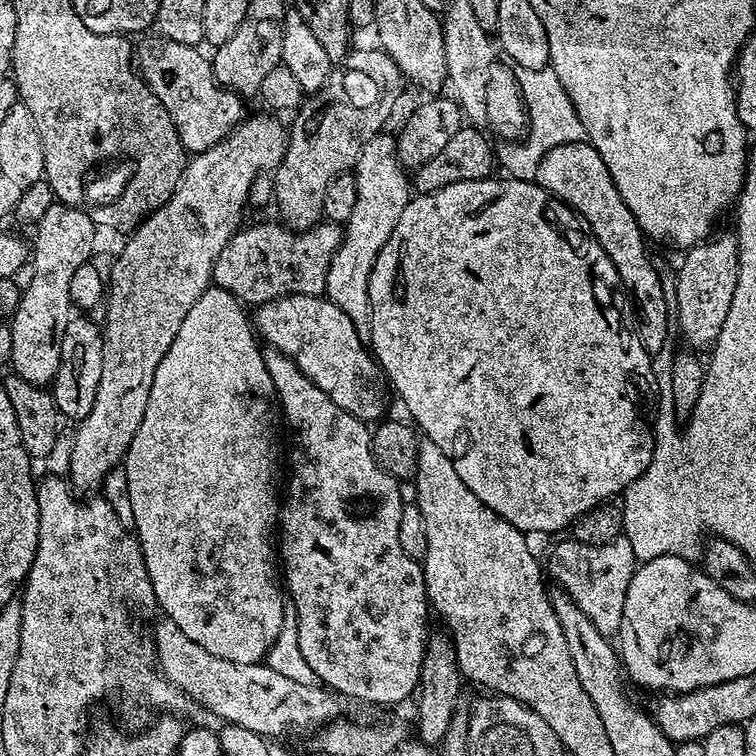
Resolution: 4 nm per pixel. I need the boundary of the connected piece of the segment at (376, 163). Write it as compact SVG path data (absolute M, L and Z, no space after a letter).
M381 134L370 138L370 142L362 146L362 154L358 154L354 175L358 198L354 201L354 211L343 225L344 237L330 262L324 290L328 300L334 302L338 310L344 311L350 322L354 322L359 332L364 334L372 323L370 274L374 262L382 246L386 246L386 238L394 234L394 226L398 226L398 218L402 218L402 210L406 210L410 199L410 176L396 157L395 135Z

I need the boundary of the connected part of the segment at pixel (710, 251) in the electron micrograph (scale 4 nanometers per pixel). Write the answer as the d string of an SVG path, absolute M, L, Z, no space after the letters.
M713 235L703 244L696 244L683 253L684 261L678 264L677 304L674 320L680 323L680 332L689 349L711 349L715 344L726 314L730 314L730 302L734 302L734 286L738 286L740 269L740 251L736 245L735 235Z

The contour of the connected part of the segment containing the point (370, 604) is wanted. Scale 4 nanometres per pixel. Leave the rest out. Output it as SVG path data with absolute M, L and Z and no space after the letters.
M265 347L263 353L266 370L270 370L270 378L276 387L276 398L282 409L283 419L284 416L288 419L288 424L296 435L296 445L292 448L292 477L289 478L288 484L286 480L286 495L282 500L278 521L278 556L282 561L282 580L286 585L287 595L292 597L295 609L298 610L299 649L302 650L302 656L309 666L309 673L323 687L349 701L361 700L364 704L400 704L403 700L411 701L420 686L424 644L430 635L429 629L424 629L428 624L428 616L430 617L430 605L421 561L410 558L410 554L402 550L402 542L398 542L398 522L402 519L402 510L406 503L405 497L400 497L401 481L382 470L382 466L374 458L372 434L365 421L354 418L354 414L342 410L342 406L337 406L330 399L330 394L318 390L318 386L314 386L314 382L310 382L310 378L306 378L306 374L298 370L291 356L270 347Z

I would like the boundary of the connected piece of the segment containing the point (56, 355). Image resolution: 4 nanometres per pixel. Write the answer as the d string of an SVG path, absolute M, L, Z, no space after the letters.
M54 203L34 226L36 241L31 241L30 244L32 277L29 278L28 285L26 283L23 285L16 311L10 317L13 332L13 356L10 368L15 375L26 378L26 382L31 384L51 385L53 378L58 374L58 366L62 358L62 334L66 330L66 322L74 315L70 302L70 281L74 270L78 270L78 266L89 263L94 256L92 247L96 244L98 225L92 221L91 215L87 211L83 212L82 209L83 207L71 204Z

